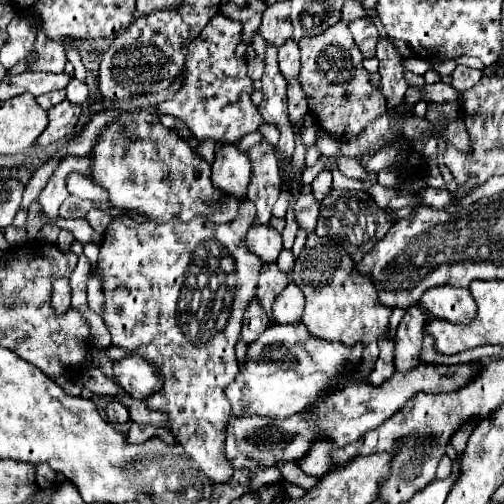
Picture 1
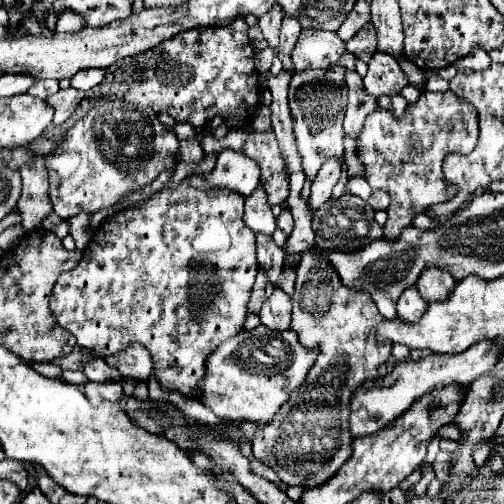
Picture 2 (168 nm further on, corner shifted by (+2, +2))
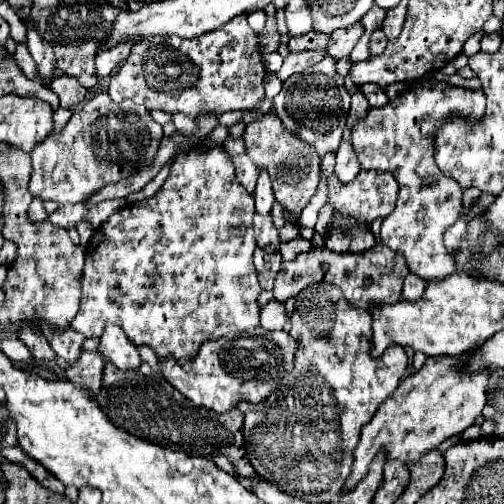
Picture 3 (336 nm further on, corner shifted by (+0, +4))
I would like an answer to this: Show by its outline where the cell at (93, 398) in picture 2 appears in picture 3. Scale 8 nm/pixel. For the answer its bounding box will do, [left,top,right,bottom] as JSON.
[66,351,104,395]

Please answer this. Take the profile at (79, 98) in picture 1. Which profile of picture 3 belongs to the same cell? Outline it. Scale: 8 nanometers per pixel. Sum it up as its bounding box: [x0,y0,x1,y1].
[96,43,130,79]

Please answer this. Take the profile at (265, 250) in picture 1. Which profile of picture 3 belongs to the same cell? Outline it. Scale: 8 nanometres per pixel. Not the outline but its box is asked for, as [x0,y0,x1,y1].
[254,171,274,215]

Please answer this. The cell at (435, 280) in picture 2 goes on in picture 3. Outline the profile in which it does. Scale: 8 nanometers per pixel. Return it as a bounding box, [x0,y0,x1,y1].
[352,79,484,281]

